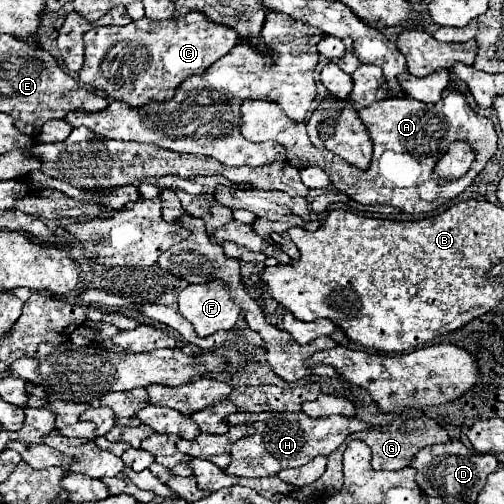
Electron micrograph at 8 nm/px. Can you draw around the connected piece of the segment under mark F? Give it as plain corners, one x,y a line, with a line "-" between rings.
215,279
185,287
179,295
179,313
193,325
199,337
209,337
233,329
241,307
229,295
225,281

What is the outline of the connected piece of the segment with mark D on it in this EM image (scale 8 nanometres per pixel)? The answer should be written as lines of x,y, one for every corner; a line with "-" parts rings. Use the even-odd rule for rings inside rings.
447,441
431,447
423,447
411,461
411,467
417,469
417,485
431,497
441,497
447,503
467,501
475,503
479,491
485,485
485,479
499,465
493,453
475,453
467,449
461,441

